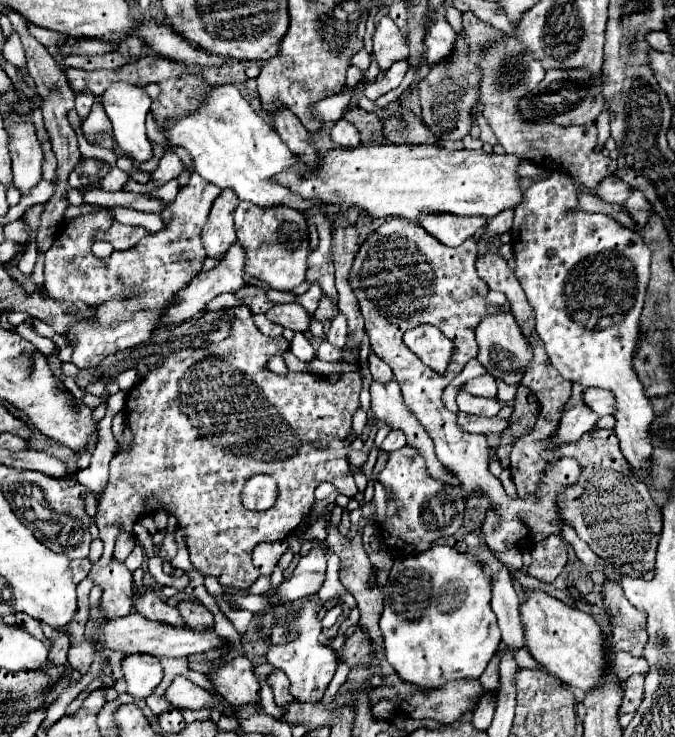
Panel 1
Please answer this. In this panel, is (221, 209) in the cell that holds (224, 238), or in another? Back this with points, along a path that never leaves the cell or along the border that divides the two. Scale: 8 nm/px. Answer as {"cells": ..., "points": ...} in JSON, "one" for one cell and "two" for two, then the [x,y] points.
{"cells":"one","points":[[223,224]]}

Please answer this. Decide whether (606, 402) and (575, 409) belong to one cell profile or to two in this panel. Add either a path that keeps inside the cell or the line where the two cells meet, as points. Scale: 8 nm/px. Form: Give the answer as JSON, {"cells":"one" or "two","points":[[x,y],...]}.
{"cells":"two","points":[[587,387],[587,390],[584,392],[583,395],[584,402],[586,403],[586,406],[589,406],[596,414],[598,414],[598,416],[601,417]]}

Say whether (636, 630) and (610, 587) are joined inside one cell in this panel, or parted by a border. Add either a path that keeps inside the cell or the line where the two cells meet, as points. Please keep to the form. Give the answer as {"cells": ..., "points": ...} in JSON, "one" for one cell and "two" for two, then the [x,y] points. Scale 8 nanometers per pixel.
{"cells":"one","points":[[626,609]]}

